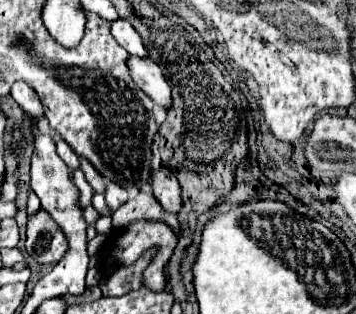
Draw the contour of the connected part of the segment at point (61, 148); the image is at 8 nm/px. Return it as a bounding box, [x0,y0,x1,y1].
[53,135,79,169]

